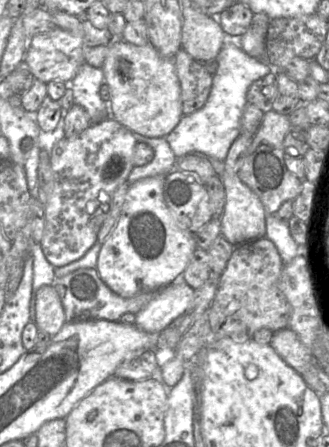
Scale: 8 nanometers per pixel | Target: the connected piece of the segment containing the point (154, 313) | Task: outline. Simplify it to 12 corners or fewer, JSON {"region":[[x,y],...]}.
{"region":[[182,277],[135,314],[135,325],[160,333],[183,315],[194,289]]}

